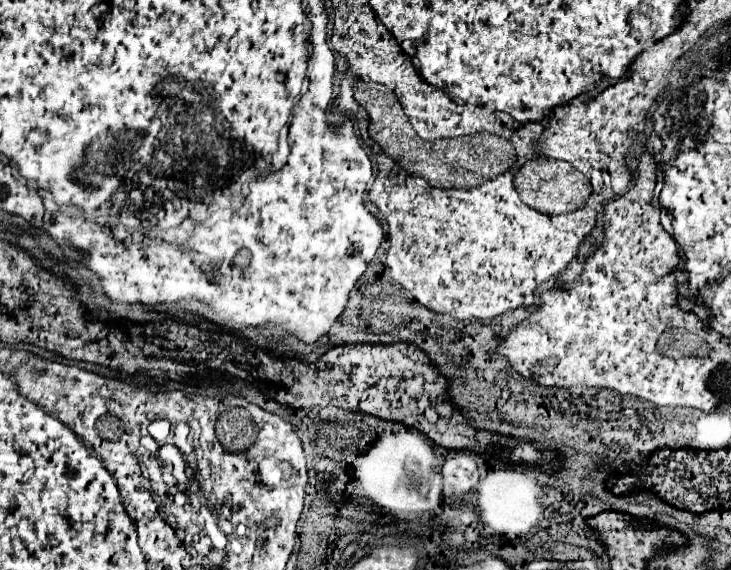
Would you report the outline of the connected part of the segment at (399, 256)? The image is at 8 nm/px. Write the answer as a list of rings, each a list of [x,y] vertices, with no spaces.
[[[391,158],[391,176],[389,176],[389,168],[385,170],[387,174],[379,174],[379,178],[373,182],[373,188],[369,192],[369,200],[377,206],[379,214],[385,218],[387,226],[389,226],[389,250],[387,250],[387,268],[389,274],[393,276],[393,280],[397,284],[401,284],[403,288],[407,288],[413,298],[417,302],[421,302],[423,306],[435,310],[435,312],[443,312],[449,314],[453,318],[479,318],[479,320],[487,320],[487,318],[495,318],[507,310],[519,308],[519,306],[531,306],[533,304],[533,296],[535,290],[541,282],[557,276],[561,270],[565,270],[569,266],[569,262],[577,256],[579,246],[583,246],[585,238],[591,234],[591,230],[597,226],[597,206],[595,204],[585,204],[581,210],[577,212],[569,212],[569,214],[559,214],[559,216],[549,216],[549,214],[537,214],[537,210],[531,210],[517,194],[517,188],[513,184],[515,172],[507,172],[507,176],[499,176],[499,180],[491,180],[487,184],[473,184],[473,188],[467,188],[467,192],[455,192],[453,188],[447,188],[447,184],[431,184],[431,180],[427,180],[427,176],[423,178],[413,178],[412,175],[405,173]]]

